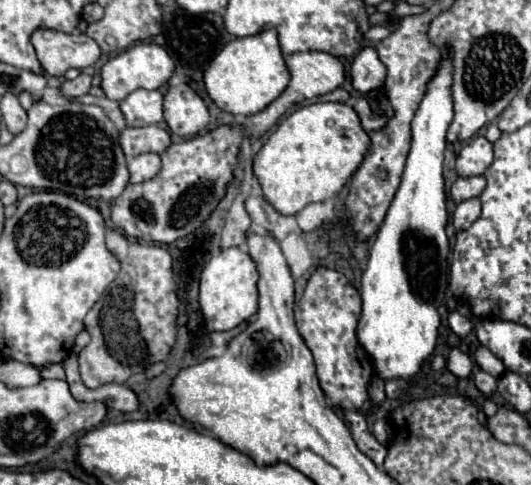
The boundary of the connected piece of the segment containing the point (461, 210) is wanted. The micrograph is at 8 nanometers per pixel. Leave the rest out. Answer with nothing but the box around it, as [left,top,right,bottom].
[453,198,481,230]

